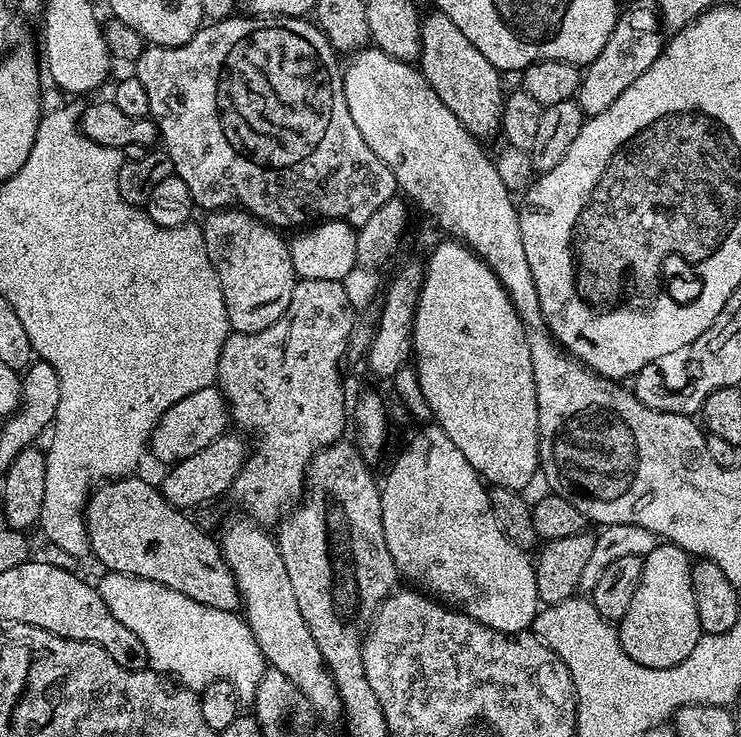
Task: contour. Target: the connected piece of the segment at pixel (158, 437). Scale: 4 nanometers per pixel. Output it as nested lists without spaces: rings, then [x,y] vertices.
[[[213,386],[194,390],[194,394],[186,394],[182,402],[174,402],[162,418],[158,418],[158,426],[154,426],[150,441],[151,455],[156,455],[164,463],[171,466],[190,458],[190,454],[198,454],[205,446],[210,446],[219,436],[225,435],[230,428],[230,409],[227,400],[220,393],[219,387]]]

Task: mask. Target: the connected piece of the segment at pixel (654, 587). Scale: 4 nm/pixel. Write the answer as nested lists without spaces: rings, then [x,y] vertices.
[[[667,542],[657,543],[650,554],[642,557],[642,578],[638,582],[638,590],[634,590],[634,599],[630,602],[630,610],[618,622],[618,631],[622,650],[634,658],[634,662],[642,662],[642,666],[665,668],[678,666],[698,646],[701,638],[698,606],[694,603],[694,582],[692,581],[693,561],[687,552],[683,552],[677,544]]]

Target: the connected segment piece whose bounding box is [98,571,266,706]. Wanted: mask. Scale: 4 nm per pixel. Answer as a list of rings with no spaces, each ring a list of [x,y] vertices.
[[[105,571],[104,577],[98,581],[100,597],[106,606],[110,606],[110,614],[138,634],[142,646],[146,646],[148,668],[165,677],[177,676],[179,683],[197,694],[203,693],[211,684],[221,680],[234,686],[236,697],[241,705],[248,706],[256,700],[256,692],[261,691],[262,674],[266,670],[266,661],[248,621],[243,615],[226,610],[214,610],[214,606],[202,606],[202,602],[194,602],[186,594],[178,594],[178,590],[170,590],[170,586],[162,586],[162,582],[150,582],[150,578],[138,578],[121,572]]]

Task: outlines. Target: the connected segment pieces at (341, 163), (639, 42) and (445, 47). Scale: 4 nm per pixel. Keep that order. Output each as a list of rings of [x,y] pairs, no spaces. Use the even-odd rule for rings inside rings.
[[[233,14],[224,20],[205,23],[194,34],[194,38],[190,38],[190,42],[182,46],[163,48],[161,44],[154,44],[145,47],[144,53],[134,62],[134,74],[150,97],[148,116],[156,124],[163,151],[168,153],[174,175],[186,182],[190,197],[200,210],[204,208],[208,212],[218,212],[222,208],[235,208],[239,205],[251,216],[257,216],[277,230],[300,230],[326,220],[344,220],[355,229],[362,227],[374,214],[374,210],[382,206],[382,202],[394,199],[398,189],[394,174],[388,169],[386,162],[382,162],[382,158],[378,158],[378,154],[374,154],[374,150],[366,146],[366,138],[358,134],[358,126],[354,126],[354,118],[350,118],[344,93],[342,64],[336,61],[336,49],[311,19],[299,16],[243,15]]]
[[[625,7],[617,16],[610,42],[606,42],[606,46],[602,46],[602,54],[583,69],[578,93],[578,103],[583,112],[592,114],[606,110],[606,106],[611,106],[614,98],[618,98],[630,82],[650,70],[666,43],[661,17],[653,9],[652,12],[648,8]]]
[[[439,10],[425,15],[420,21],[420,33],[422,34],[422,50],[418,67],[426,82],[446,102],[446,110],[466,126],[466,130],[481,142],[488,142],[492,135],[500,132],[500,119],[504,109],[504,97],[506,87],[500,79],[502,73],[499,68],[446,18],[446,14]]]

